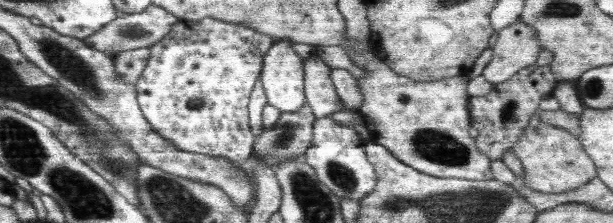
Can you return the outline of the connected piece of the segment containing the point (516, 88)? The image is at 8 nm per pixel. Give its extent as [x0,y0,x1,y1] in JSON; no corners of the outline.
[468,61,559,161]

